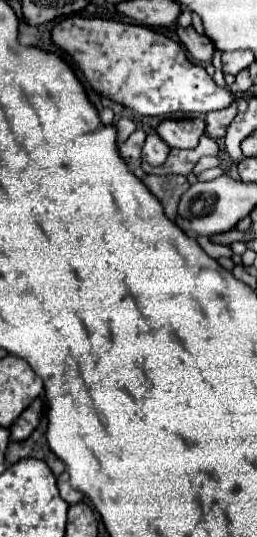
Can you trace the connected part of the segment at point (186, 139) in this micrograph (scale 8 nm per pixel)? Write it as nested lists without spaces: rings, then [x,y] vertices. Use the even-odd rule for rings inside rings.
[[[202,118],[164,120],[164,122],[160,122],[160,126],[156,130],[158,130],[158,136],[170,148],[190,149],[198,146],[198,140],[206,130],[206,122]]]

